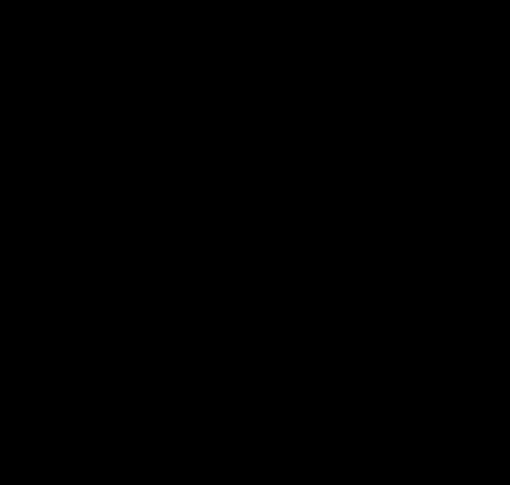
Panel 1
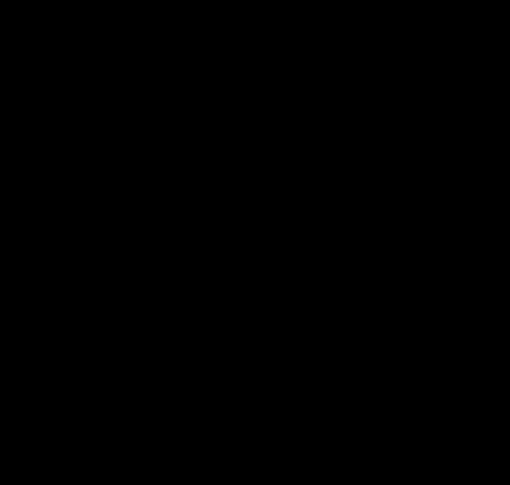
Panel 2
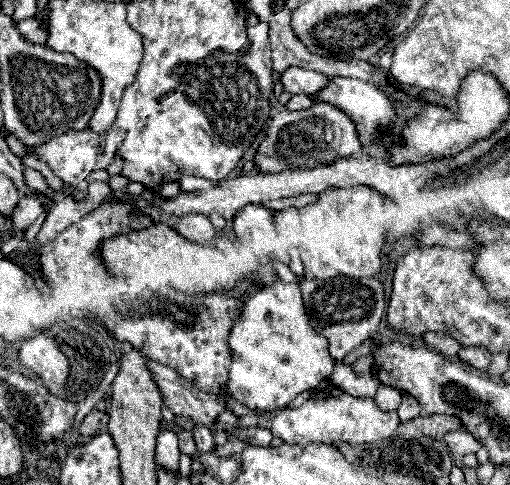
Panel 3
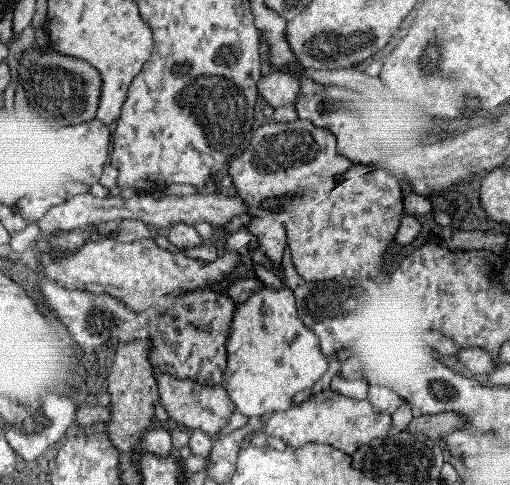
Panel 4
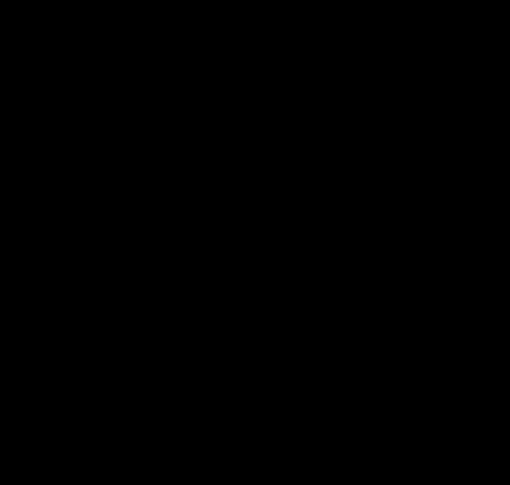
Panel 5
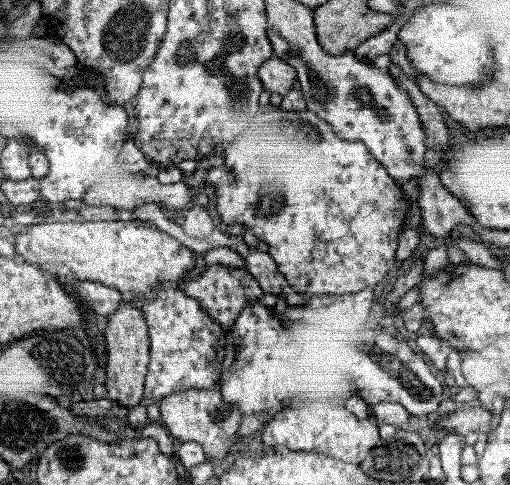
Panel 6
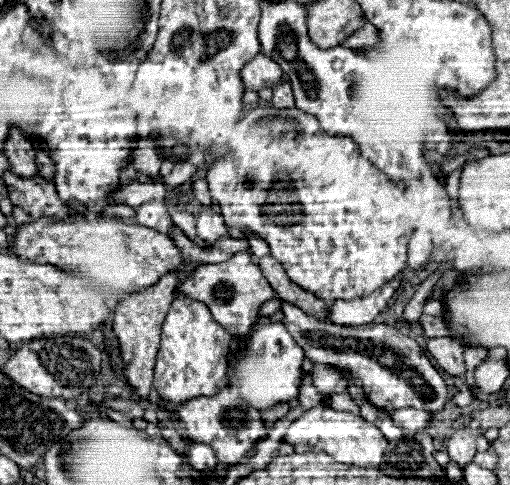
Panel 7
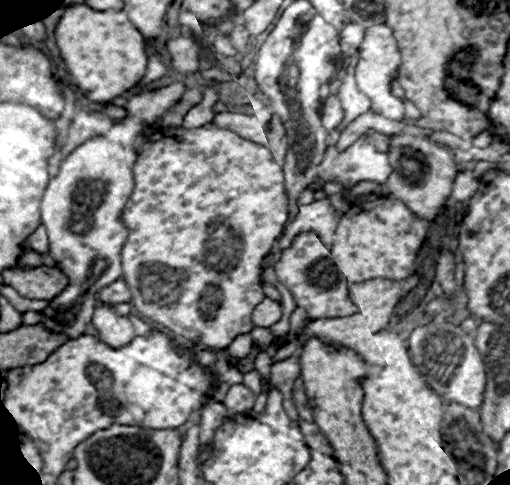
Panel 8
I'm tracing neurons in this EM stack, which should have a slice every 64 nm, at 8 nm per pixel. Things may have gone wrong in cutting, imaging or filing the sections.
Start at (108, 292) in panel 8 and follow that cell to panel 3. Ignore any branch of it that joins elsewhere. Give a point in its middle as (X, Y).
(298, 103)

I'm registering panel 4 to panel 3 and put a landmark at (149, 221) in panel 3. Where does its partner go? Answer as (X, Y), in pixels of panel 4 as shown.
(135, 234)

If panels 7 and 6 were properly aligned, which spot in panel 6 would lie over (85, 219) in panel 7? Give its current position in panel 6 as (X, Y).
(76, 216)

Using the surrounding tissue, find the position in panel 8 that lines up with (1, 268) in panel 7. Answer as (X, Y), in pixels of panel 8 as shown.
(402, 481)

